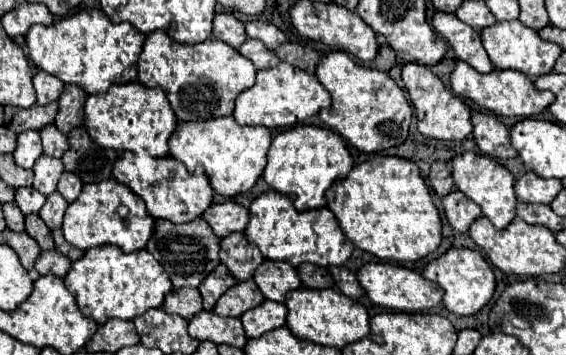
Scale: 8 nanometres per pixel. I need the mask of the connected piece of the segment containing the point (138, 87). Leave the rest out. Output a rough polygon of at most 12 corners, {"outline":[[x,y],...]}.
{"outline":[[111,86],[85,128],[113,150],[169,156],[177,116],[159,88]]}

